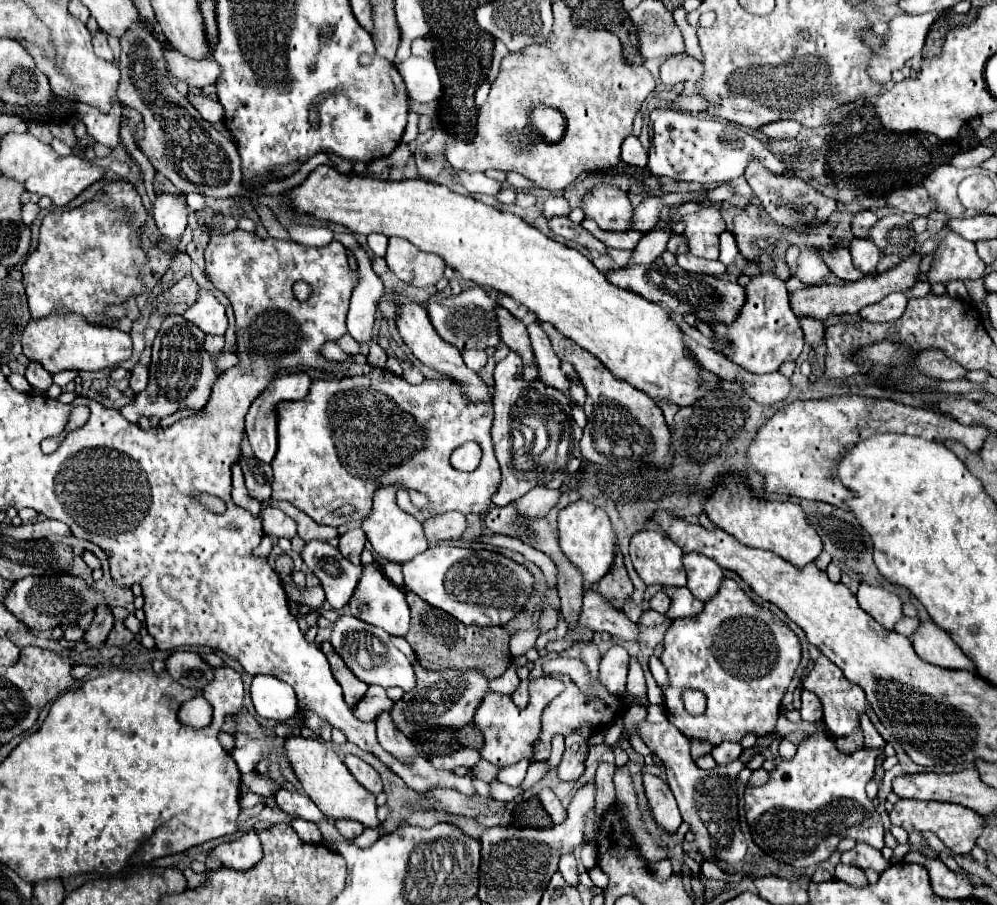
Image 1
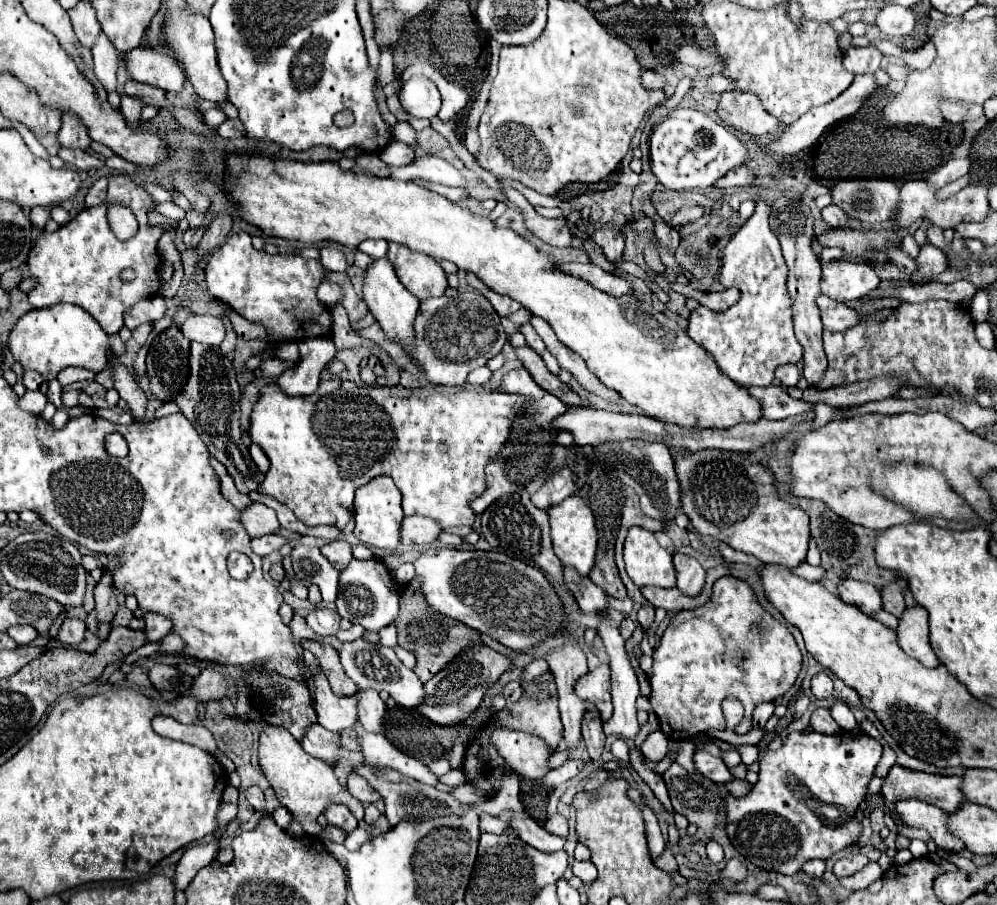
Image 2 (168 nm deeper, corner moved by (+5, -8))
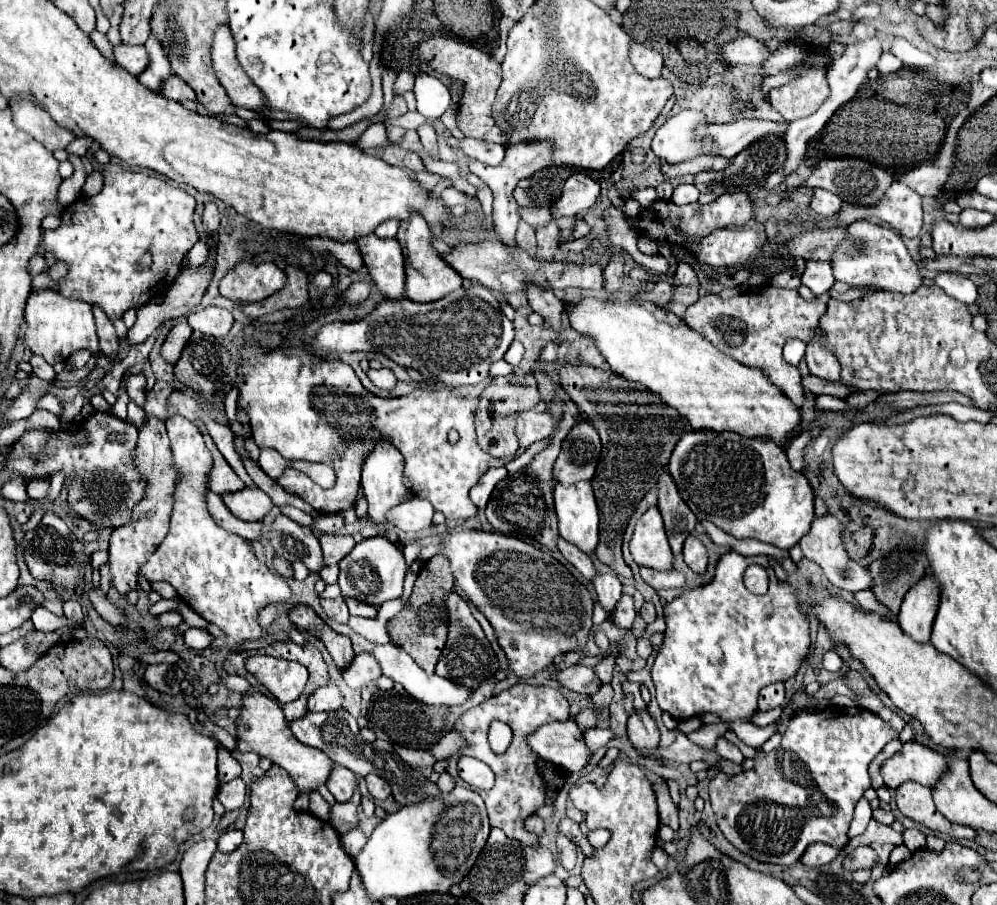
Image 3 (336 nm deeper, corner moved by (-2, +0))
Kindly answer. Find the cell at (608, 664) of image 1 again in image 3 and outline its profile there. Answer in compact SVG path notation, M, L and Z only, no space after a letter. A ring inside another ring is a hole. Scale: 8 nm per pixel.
M573 665L563 671L557 671L553 679L557 679L559 685L581 695L593 695L601 687L601 679L595 675L595 671L583 665Z

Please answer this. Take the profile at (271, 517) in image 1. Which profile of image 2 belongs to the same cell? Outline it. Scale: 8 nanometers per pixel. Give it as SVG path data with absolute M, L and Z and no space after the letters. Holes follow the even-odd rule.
M250 503L248 509L242 509L240 523L244 525L250 537L262 537L268 533L276 533L280 529L276 513L260 503Z

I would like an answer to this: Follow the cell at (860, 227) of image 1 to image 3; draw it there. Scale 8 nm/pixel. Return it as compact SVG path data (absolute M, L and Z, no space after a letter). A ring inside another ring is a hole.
M817 189L815 197L811 201L811 207L813 207L815 213L819 213L823 217L833 217L841 209L841 199L837 195L833 195L833 193Z

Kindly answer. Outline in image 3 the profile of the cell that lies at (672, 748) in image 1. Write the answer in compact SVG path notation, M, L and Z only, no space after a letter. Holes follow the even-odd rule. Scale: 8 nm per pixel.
M599 573L595 577L593 585L595 585L595 591L597 591L599 603L607 613L607 621L613 623L613 611L615 611L617 601L621 599L621 581L617 579L615 573L605 573L605 575Z

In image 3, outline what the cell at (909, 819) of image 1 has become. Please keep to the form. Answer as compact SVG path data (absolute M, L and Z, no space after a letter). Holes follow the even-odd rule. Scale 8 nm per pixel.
M911 781L899 785L899 789L895 791L895 801L897 801L899 811L905 817L909 817L909 819L933 829L933 831L945 833L945 835L949 835L953 839L975 839L973 829L967 829L963 825L955 825L955 823L947 821L937 811L931 789L925 787L925 785L911 783Z

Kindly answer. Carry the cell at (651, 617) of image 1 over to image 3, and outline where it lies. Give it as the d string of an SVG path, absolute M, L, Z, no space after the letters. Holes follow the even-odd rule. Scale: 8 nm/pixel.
M623 595L617 609L615 609L615 625L623 629L631 629L635 623L635 607L633 607L633 597Z

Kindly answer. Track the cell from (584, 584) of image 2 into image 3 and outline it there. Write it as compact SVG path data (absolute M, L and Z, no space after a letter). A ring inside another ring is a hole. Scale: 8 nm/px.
M559 537L559 551L563 553L563 557L587 579L587 581L593 581L595 579L595 575L597 575L597 571L595 571L595 565L593 565L593 561L591 561L591 557L589 555L585 555L581 549L577 549L575 545L571 545L571 543L567 543L567 541L563 541L561 537Z

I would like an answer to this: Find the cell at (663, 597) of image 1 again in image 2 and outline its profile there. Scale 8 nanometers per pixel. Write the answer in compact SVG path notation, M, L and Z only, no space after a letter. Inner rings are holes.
M646 605L646 607L642 607L642 609L638 611L638 623L640 623L644 629L648 629L648 627L654 623L654 607L652 607L652 605Z

